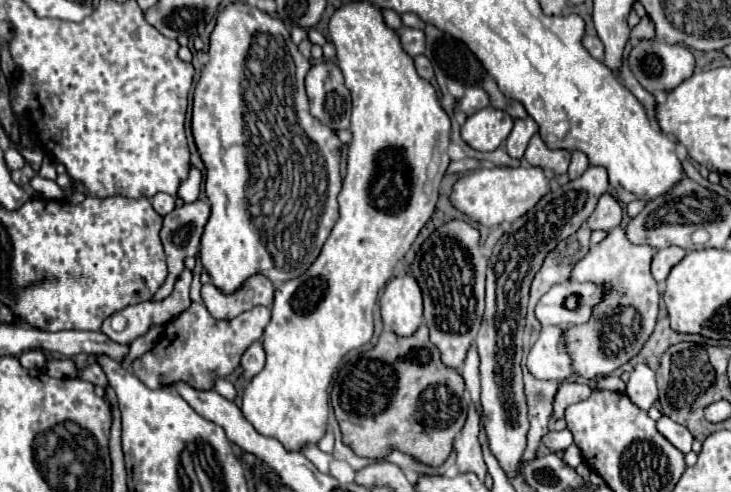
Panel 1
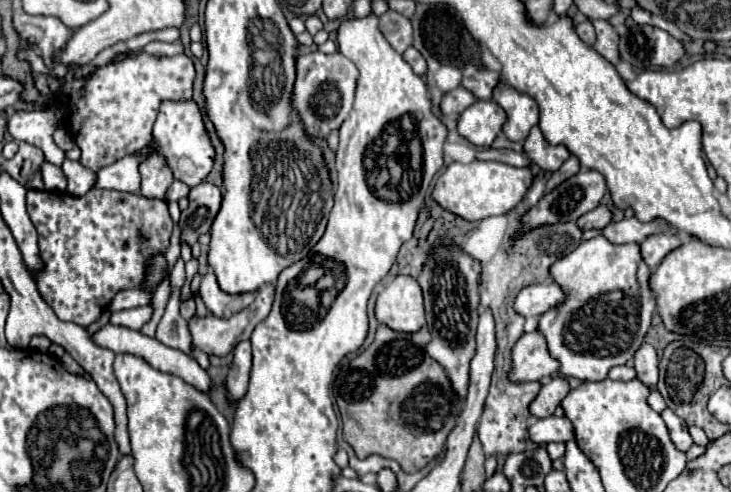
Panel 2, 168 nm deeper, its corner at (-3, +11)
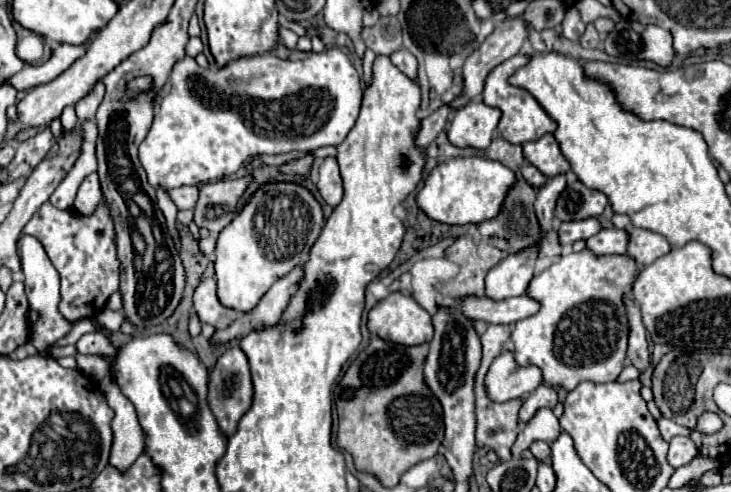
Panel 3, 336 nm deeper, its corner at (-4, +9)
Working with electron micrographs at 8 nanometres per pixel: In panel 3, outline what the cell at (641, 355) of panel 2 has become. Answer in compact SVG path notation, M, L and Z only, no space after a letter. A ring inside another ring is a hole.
M624 297L624 303L628 307L628 317L630 317L630 339L628 339L628 359L632 365L644 373L650 367L650 351L648 351L648 341L646 341L646 327L640 317L638 305L632 301L632 297Z

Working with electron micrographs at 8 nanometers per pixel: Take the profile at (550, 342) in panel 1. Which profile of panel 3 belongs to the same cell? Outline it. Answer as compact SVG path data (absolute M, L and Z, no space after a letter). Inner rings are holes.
M502 353L486 375L488 397L496 403L524 397L542 383L542 371L536 365L520 367L514 359L514 353Z

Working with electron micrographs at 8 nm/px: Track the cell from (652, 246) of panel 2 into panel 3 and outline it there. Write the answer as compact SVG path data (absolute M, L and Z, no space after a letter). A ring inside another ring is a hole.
M630 227L628 255L632 259L636 259L636 263L640 263L642 267L648 267L658 257L666 255L670 249L672 247L670 247L668 239L664 239L660 233L638 229L638 227Z

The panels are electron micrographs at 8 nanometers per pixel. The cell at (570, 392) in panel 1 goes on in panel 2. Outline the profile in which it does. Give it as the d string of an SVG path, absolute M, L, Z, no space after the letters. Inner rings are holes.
M553 377L545 381L535 397L531 401L531 417L549 417L557 409L557 405L563 401L563 397L569 393L569 383L565 377Z

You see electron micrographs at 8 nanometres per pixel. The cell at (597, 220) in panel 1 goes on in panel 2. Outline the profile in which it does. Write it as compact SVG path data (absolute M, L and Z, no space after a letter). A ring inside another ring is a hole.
M599 205L597 209L585 213L583 217L577 219L577 227L581 231L587 231L587 229L599 229L601 231L609 223L611 223L611 211L605 205Z

